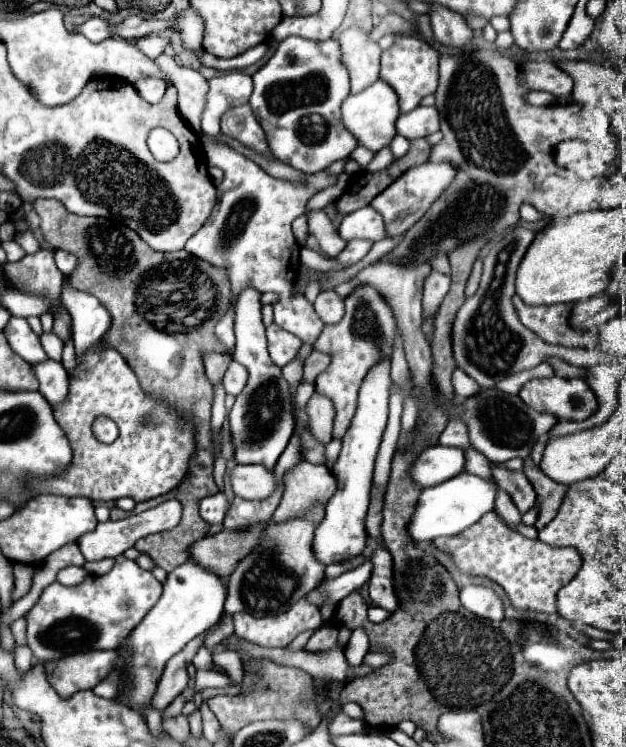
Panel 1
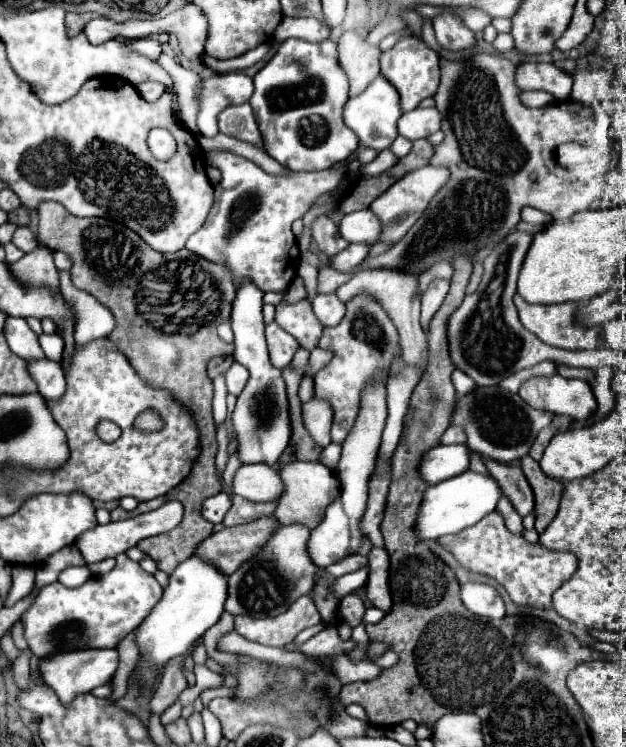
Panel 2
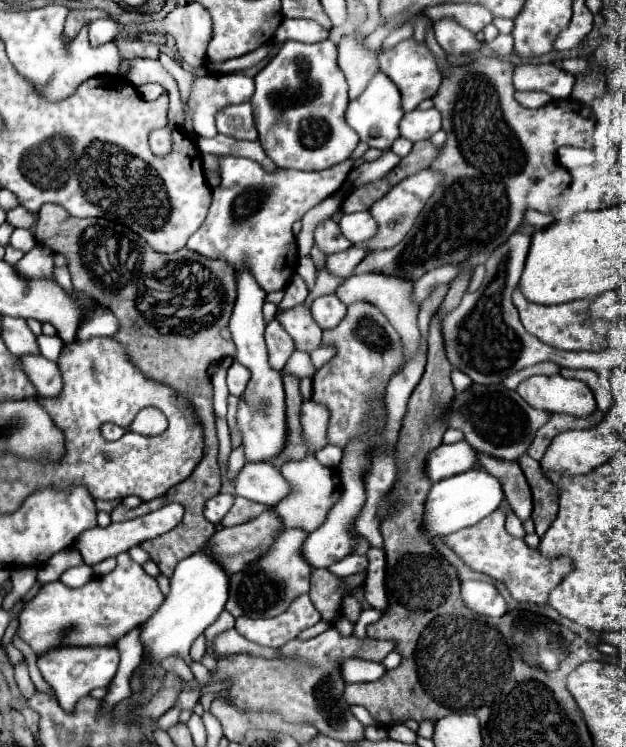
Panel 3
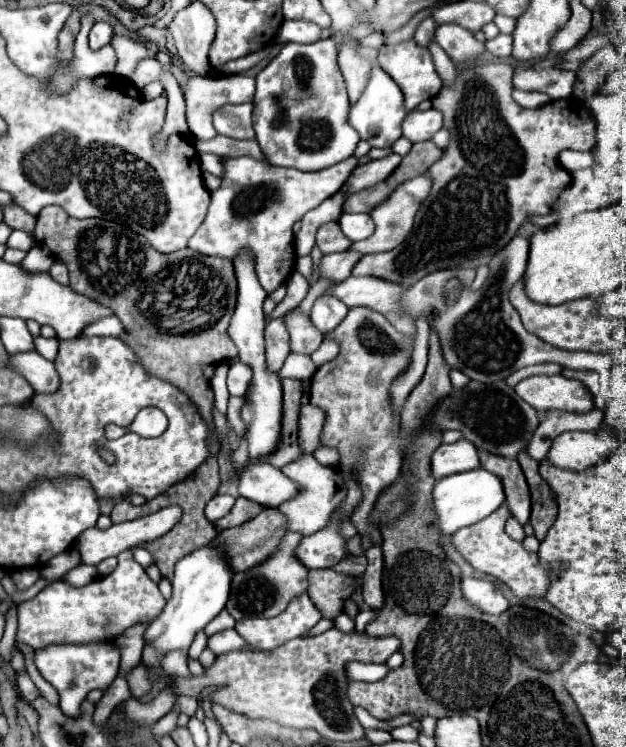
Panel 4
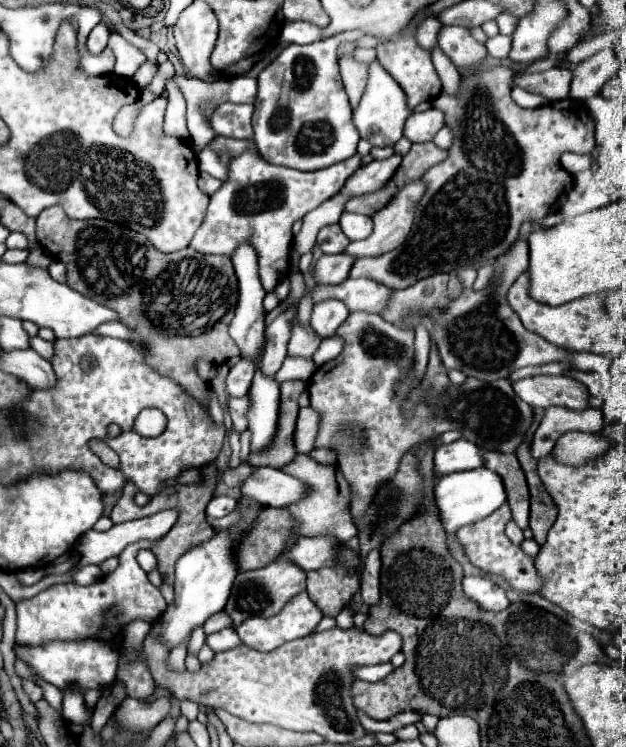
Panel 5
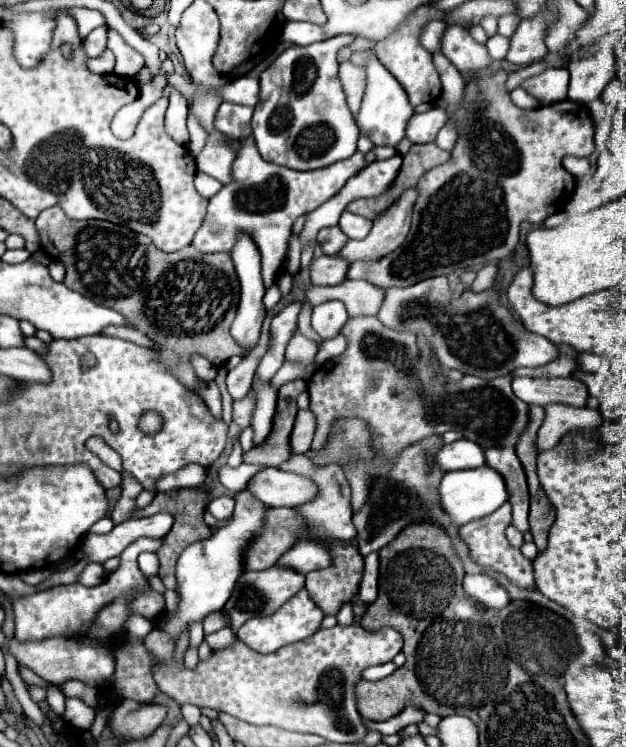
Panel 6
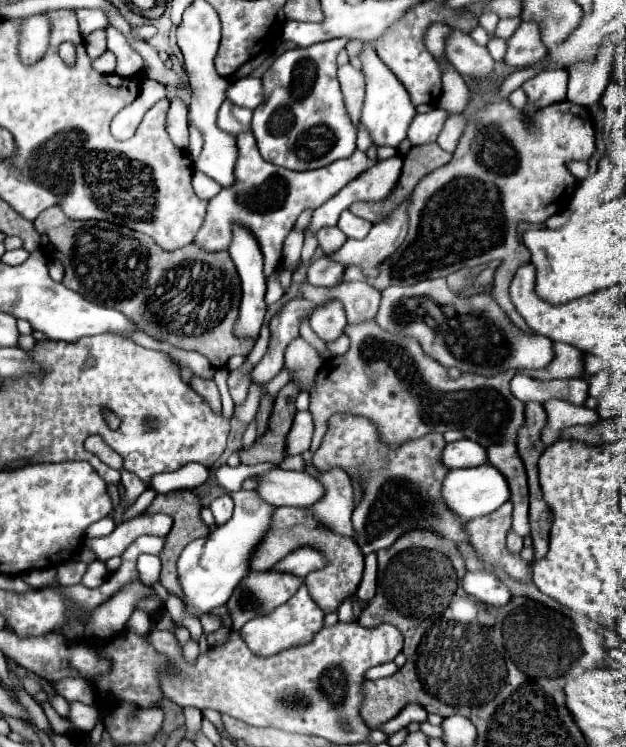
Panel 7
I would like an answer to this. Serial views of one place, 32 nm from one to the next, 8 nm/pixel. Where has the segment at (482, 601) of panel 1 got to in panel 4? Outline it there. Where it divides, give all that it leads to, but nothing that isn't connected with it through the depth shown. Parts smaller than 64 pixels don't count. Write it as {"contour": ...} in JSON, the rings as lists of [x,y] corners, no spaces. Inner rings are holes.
{"contour":[[[464,578],[462,580],[464,598],[488,614],[500,614],[508,608],[508,600],[504,594],[490,582],[480,578]]]}

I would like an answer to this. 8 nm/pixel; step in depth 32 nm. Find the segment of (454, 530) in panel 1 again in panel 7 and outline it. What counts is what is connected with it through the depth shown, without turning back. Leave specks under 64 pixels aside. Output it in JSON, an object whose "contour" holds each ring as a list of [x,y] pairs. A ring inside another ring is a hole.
{"contour":[[[488,462],[482,466],[476,466],[476,468],[450,470],[450,474],[444,480],[444,500],[446,500],[448,508],[452,508],[452,512],[456,512],[456,516],[460,516],[464,522],[468,522],[476,516],[494,512],[508,498],[510,498],[510,488],[508,488],[504,474]]]}

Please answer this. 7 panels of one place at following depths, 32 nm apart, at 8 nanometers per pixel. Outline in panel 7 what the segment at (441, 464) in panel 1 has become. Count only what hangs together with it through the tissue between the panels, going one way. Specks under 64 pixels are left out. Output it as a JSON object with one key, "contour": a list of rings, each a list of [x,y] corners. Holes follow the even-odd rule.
{"contour":[[[462,438],[458,442],[446,444],[442,452],[442,460],[448,468],[474,468],[488,462],[486,448],[474,440]]]}

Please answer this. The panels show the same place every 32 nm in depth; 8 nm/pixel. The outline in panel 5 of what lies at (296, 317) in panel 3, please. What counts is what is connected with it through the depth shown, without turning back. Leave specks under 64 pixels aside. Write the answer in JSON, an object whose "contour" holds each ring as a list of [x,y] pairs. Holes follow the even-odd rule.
{"contour":[[[296,320],[292,328],[292,338],[288,344],[288,356],[300,356],[300,358],[312,358],[312,354],[318,350],[320,338],[314,332],[308,332],[300,328],[300,322]]]}

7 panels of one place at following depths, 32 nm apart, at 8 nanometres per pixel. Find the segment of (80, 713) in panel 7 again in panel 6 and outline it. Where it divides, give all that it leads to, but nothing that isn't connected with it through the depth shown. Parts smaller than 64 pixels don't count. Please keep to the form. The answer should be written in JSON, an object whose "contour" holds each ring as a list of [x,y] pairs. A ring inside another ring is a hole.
{"contour":[[[66,700],[64,720],[80,730],[90,730],[96,716],[96,708],[86,706],[82,700]]]}

